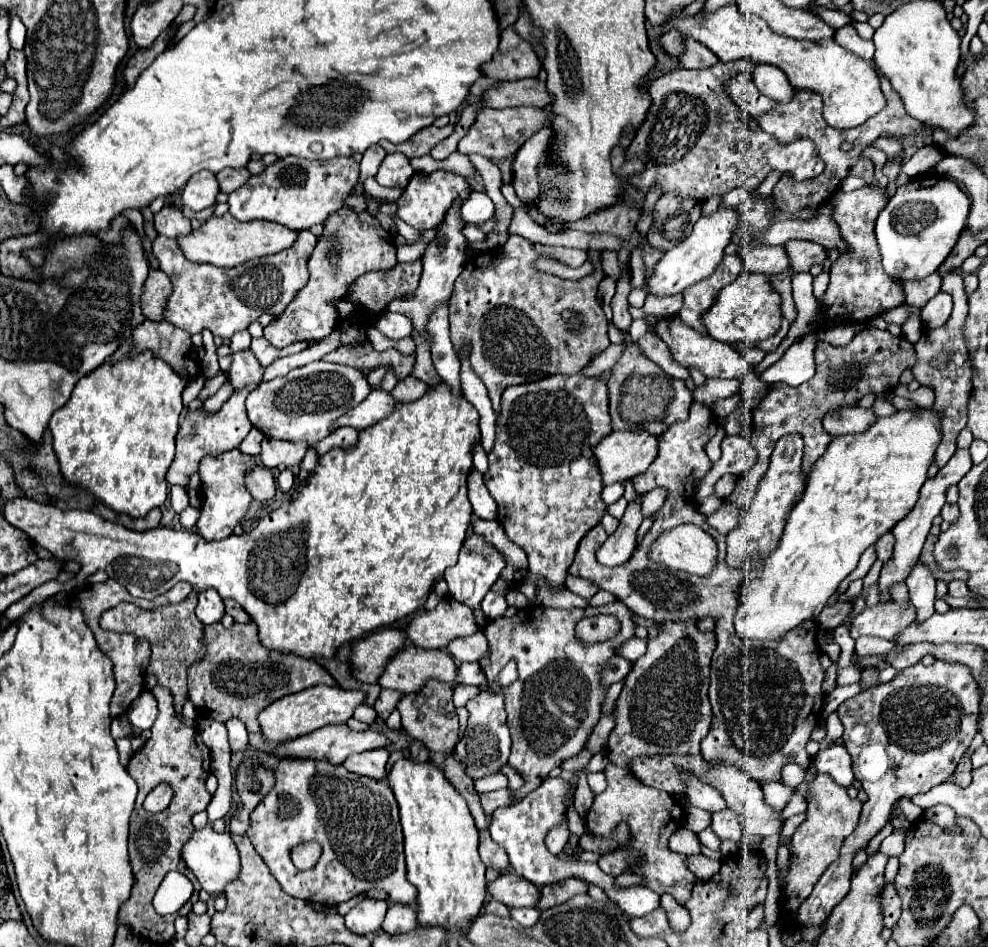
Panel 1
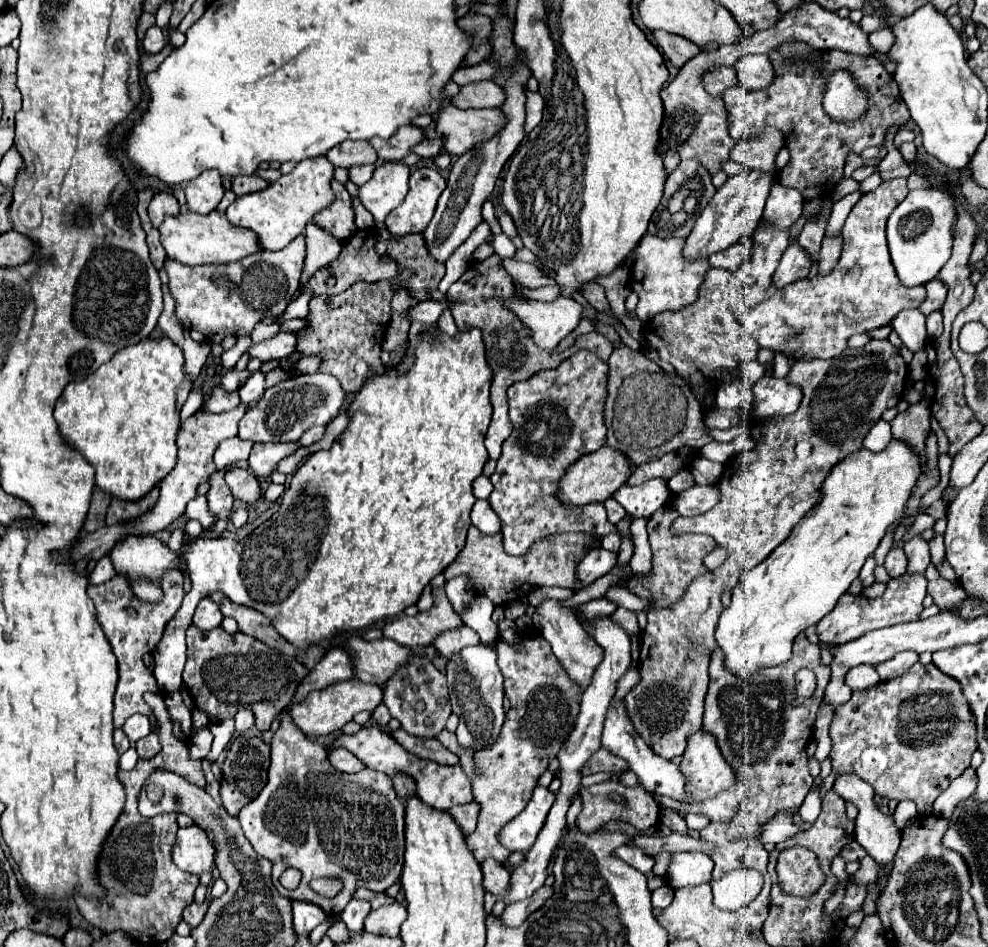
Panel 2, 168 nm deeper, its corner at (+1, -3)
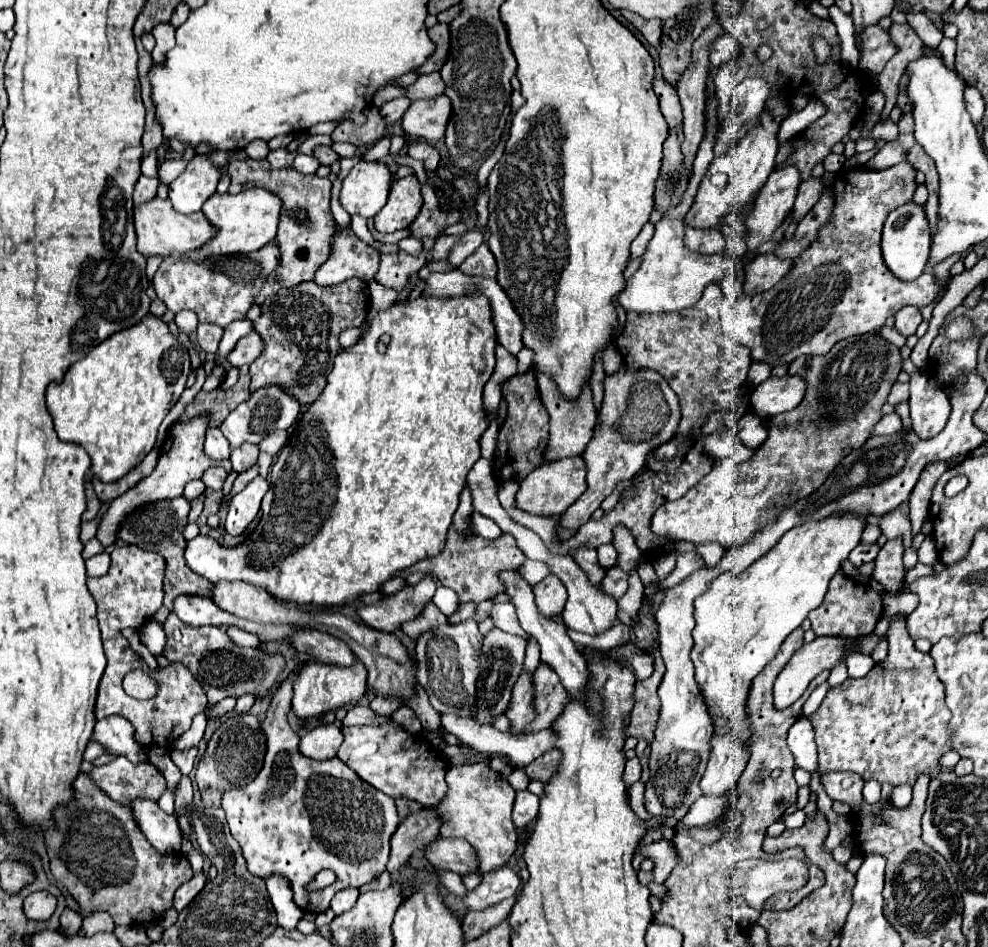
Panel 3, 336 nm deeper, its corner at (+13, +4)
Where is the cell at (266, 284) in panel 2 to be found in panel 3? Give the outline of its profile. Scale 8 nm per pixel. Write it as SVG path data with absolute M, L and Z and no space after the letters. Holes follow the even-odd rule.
M267 244L251 254L211 256L199 264L183 260L173 262L171 258L165 258L153 278L153 284L159 300L163 300L171 312L193 310L199 316L199 322L211 322L225 328L231 322L245 318L253 304L253 296L261 290L265 278L275 270L277 264L279 250L275 244Z

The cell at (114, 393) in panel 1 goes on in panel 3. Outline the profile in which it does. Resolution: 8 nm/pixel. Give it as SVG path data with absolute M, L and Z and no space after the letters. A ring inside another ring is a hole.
M147 314L139 324L115 332L111 338L95 346L83 360L75 362L61 384L47 388L47 408L55 422L55 432L61 440L81 444L93 462L93 474L103 482L115 482L139 464L153 448L157 428L185 390L185 380L191 372L191 358L177 334L169 330L163 318Z

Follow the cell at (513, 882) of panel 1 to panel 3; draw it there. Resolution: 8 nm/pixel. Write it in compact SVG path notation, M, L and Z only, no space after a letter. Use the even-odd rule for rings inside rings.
M439 836L437 842L431 842L421 854L437 868L445 868L457 874L467 874L477 870L477 856L471 844L461 838L443 838Z

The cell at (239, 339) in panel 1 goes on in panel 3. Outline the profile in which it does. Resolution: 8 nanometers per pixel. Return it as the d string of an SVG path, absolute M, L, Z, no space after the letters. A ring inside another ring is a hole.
M199 324L197 328L197 342L205 352L215 354L221 336L223 336L223 328L217 324Z

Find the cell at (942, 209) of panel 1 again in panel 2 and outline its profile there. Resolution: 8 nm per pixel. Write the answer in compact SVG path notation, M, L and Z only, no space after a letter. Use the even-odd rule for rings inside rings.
M915 189L895 207L887 219L887 245L897 277L903 285L925 285L935 279L951 257L957 207L953 195L943 189Z

